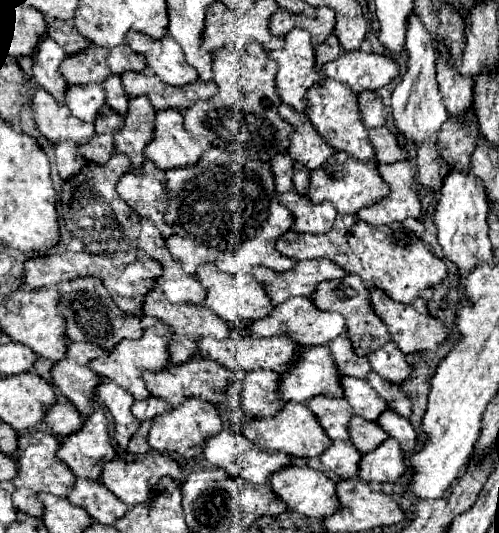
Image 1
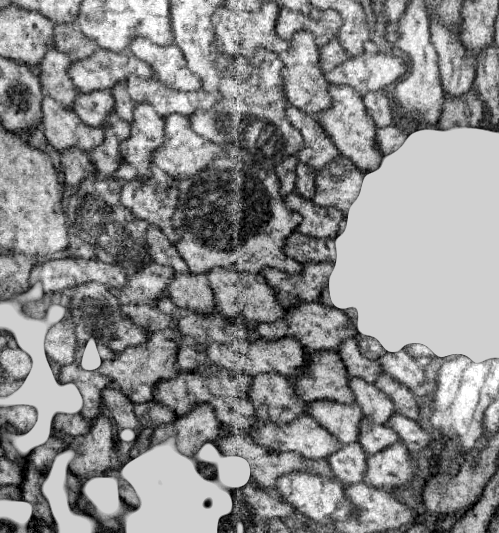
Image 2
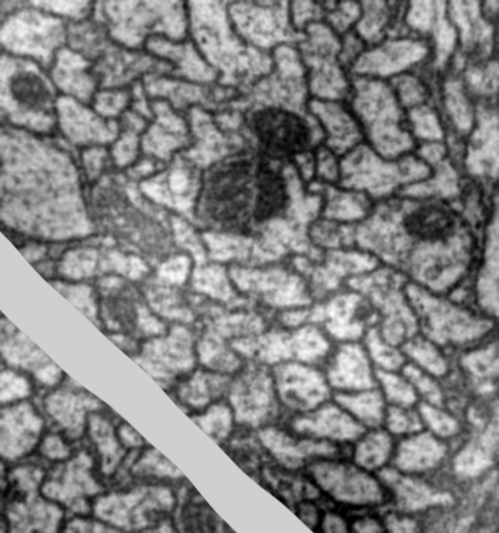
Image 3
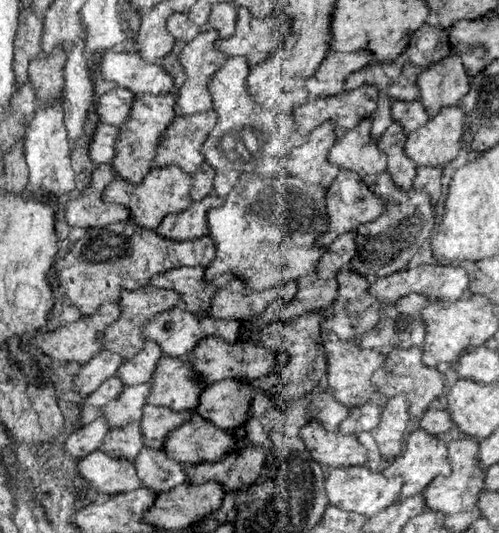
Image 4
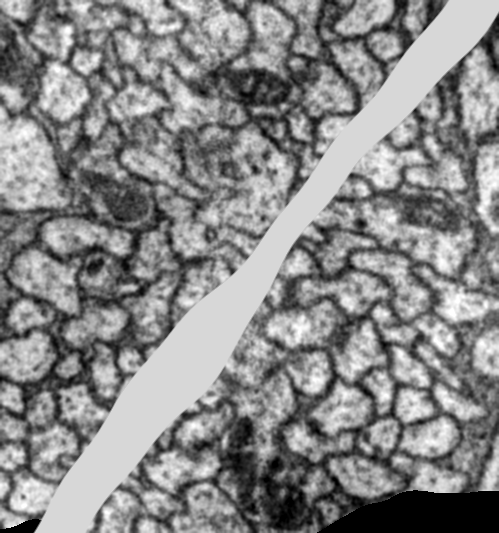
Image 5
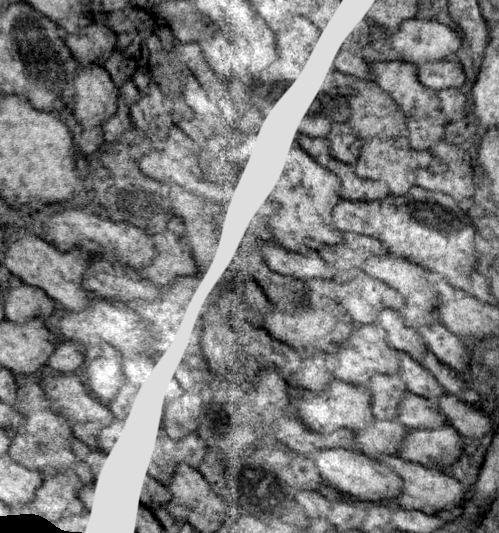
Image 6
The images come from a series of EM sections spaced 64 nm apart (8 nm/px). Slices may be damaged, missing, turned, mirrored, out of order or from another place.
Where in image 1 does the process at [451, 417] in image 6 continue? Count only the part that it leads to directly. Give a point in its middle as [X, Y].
[397, 427]

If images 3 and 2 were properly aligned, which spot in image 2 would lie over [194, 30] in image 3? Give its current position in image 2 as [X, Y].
[183, 41]

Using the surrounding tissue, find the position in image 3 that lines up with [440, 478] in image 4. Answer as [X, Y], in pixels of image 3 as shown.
[54, 506]

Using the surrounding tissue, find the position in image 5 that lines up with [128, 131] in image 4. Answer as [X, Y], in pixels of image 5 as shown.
[366, 71]

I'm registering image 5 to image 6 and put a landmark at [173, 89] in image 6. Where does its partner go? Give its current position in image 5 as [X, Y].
[155, 87]

